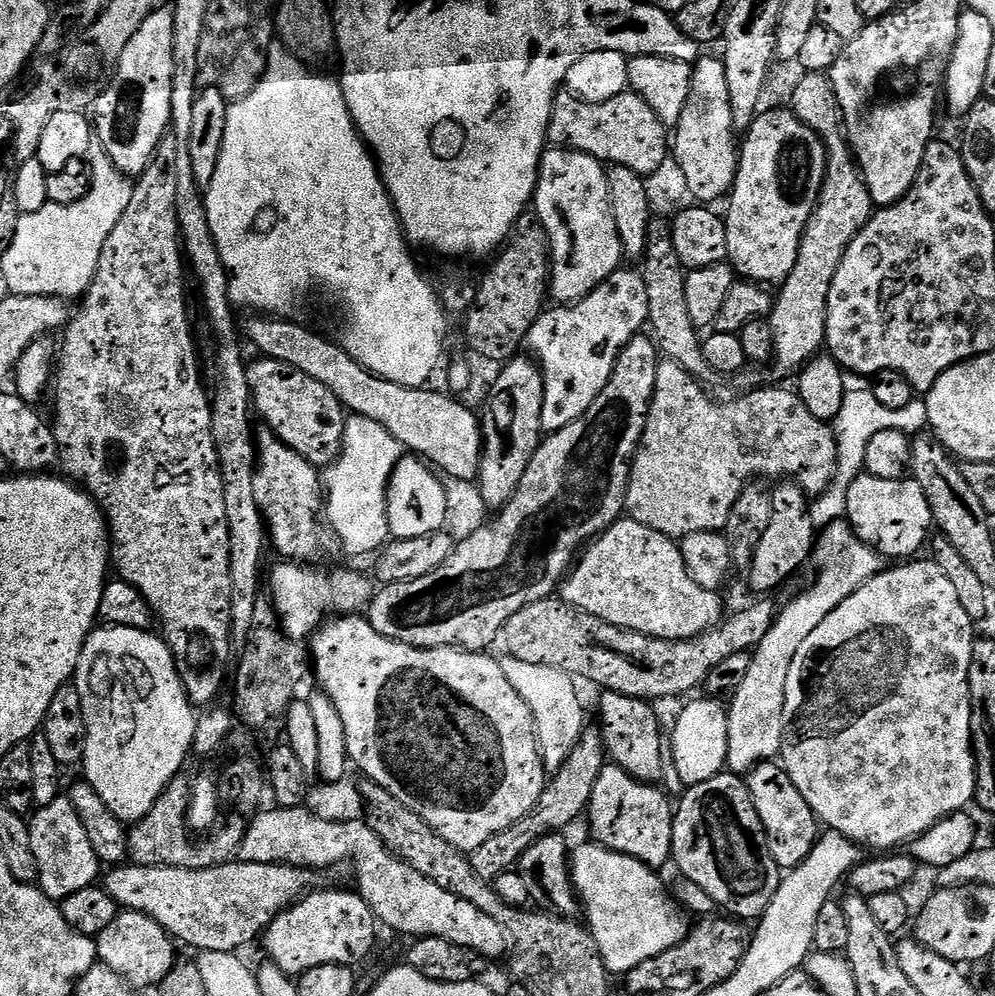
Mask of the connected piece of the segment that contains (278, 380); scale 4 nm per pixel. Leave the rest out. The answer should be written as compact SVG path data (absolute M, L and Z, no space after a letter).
M256 358L248 364L248 385L252 391L252 402L255 411L268 422L267 427L275 433L284 444L291 448L298 449L301 456L304 456L310 463L315 464L317 469L327 469L346 447L344 441L344 416L346 409L322 382L310 378L310 374L302 374L294 366L290 366L281 360L270 360L267 358Z

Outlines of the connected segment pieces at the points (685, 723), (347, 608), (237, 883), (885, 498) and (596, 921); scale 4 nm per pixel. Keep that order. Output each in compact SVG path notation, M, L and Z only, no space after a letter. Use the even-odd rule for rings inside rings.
M714 698L689 699L670 735L670 758L685 787L704 782L725 769L729 748L729 722L725 705Z
M300 562L280 563L284 564L276 565L269 576L267 573L266 588L272 597L280 624L292 640L304 642L315 636L332 613L360 614L372 603L373 581L368 581L360 572L351 572L348 568L336 568L332 573L319 572L312 568L316 566L305 566Z
M233 862L190 870L189 868L175 868L174 866L142 866L129 863L127 866L112 866L103 873L102 886L114 898L114 902L121 909L130 912L145 912L154 922L158 922L168 931L168 935L175 938L181 945L189 944L197 948L200 954L208 952L239 953L251 942L259 937L272 923L280 912L291 908L301 896L309 891L308 883L313 873L307 868L293 868L290 864L245 864Z
M862 474L850 486L846 506L846 519L856 531L856 537L881 557L893 556L896 559L893 561L900 562L915 557L919 553L916 551L929 543L934 528L930 502L926 502L926 494L922 494L922 486L918 486L916 480L891 480Z
M587 842L580 849L573 851L570 856L572 866L572 886L576 890L577 897L582 905L583 915L588 915L586 919L586 927L591 932L594 942L598 946L598 950L602 954L602 962L608 967L609 973L627 974L630 970L634 970L634 966L638 966L638 962L646 962L646 958L654 958L658 954L662 954L666 950L670 950L674 946L678 946L690 931L690 920L682 911L682 908L677 904L672 896L671 891L659 880L657 873L651 868L647 868L642 862L638 862L633 856L627 856L621 852L615 852L609 848L603 848L601 844L595 842Z

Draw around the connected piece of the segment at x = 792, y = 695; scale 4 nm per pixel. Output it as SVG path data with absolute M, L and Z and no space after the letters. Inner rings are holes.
M920 559L892 566L896 568L889 572L888 569L880 571L874 579L850 594L850 598L846 598L846 602L842 602L838 610L826 614L822 623L810 630L810 638L806 638L806 642L798 646L798 654L794 654L794 662L790 662L790 674L786 677L784 733L779 763L786 770L786 774L790 774L790 782L798 786L802 798L810 802L810 810L814 810L820 824L825 829L841 832L865 849L899 849L896 848L899 844L907 845L916 840L942 818L965 811L969 807L967 804L973 803L976 794L976 757L972 754L972 707L968 685L974 621L970 614L966 614L950 578L946 578L946 574L931 559Z

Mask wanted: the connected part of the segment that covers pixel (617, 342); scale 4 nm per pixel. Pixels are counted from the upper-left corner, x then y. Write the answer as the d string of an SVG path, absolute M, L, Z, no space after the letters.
M617 270L606 278L590 295L577 300L571 306L552 306L540 313L530 326L526 348L538 361L540 371L544 374L544 397L542 398L542 426L544 432L551 434L570 426L602 394L602 386L610 382L610 374L614 370L614 362L618 362L618 354L630 342L630 338L641 335L648 322L648 303L646 302L646 282L639 271L624 272Z

